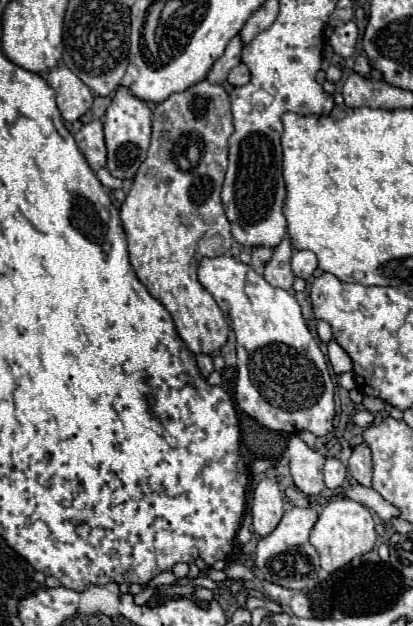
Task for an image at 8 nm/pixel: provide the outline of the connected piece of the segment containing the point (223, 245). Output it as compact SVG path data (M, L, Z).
M202 80L182 94L172 94L170 98L160 102L154 108L152 144L148 158L138 168L134 184L120 208L120 218L128 240L130 264L136 270L138 280L158 302L166 306L166 310L174 318L180 338L194 354L204 352L214 356L228 338L228 322L212 294L198 282L198 266L202 258L220 254L224 256L232 246L230 222L226 220L220 202L220 190L228 166L228 138L232 136L232 130L230 92L222 84Z

